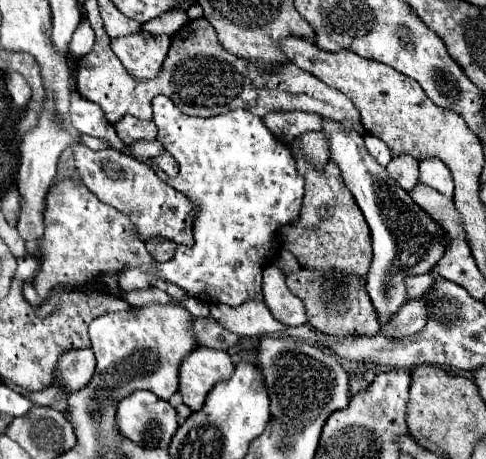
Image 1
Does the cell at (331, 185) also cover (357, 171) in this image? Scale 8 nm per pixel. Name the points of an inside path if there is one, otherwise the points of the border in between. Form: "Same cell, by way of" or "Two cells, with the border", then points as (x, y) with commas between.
Two cells, with the border (330, 160), (333, 161), (336, 168), (340, 171), (342, 180), (345, 182), (347, 189), (353, 194), (354, 200), (361, 208), (369, 227)

